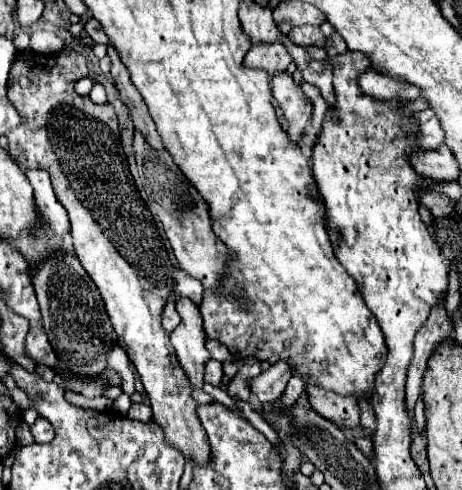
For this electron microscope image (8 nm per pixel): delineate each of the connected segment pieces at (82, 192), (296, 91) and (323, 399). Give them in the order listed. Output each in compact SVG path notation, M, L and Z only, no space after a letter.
M64 49L60 55L34 55L34 51L18 53L10 73L14 75L14 85L8 85L8 99L22 117L22 125L6 133L10 155L22 169L46 169L50 173L56 197L70 217L76 257L102 293L118 345L124 347L136 371L140 373L146 395L152 401L150 405L154 411L154 423L162 427L166 441L176 451L180 451L194 465L204 467L210 463L208 439L196 417L196 401L190 395L190 383L178 365L168 333L160 325L160 313L174 283L172 263L168 259L156 221L130 175L120 143L114 107L110 103L96 105L90 101L90 97L82 97L74 91L76 81L88 75L88 67L86 59L70 49Z
M288 73L276 75L272 79L272 95L288 121L288 135L292 143L298 145L304 135L306 123L312 117L312 101Z
M308 385L308 401L314 411L318 411L322 417L330 419L338 427L358 427L358 399L356 397L340 397L336 393L330 393L318 385Z

